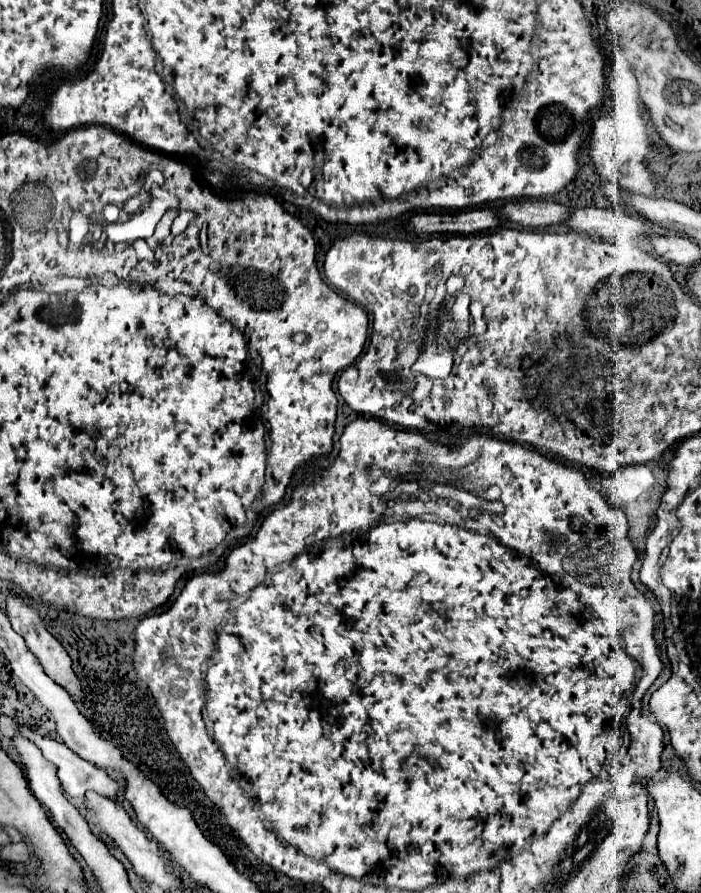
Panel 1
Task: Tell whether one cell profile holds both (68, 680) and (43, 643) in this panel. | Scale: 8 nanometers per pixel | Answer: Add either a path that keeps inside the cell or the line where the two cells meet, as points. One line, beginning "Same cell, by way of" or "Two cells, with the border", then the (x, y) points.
Same cell, by way of (48, 657)

